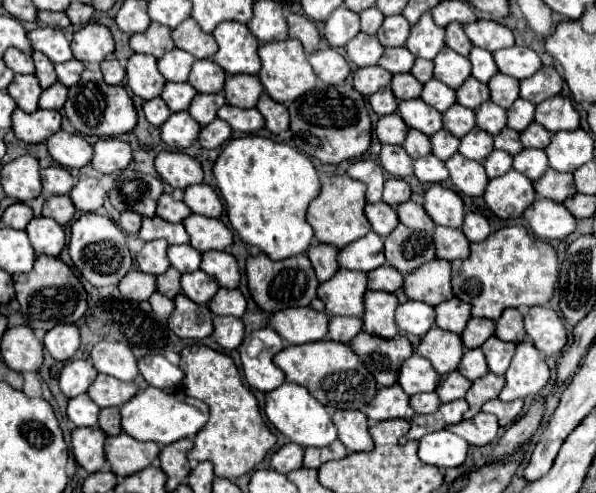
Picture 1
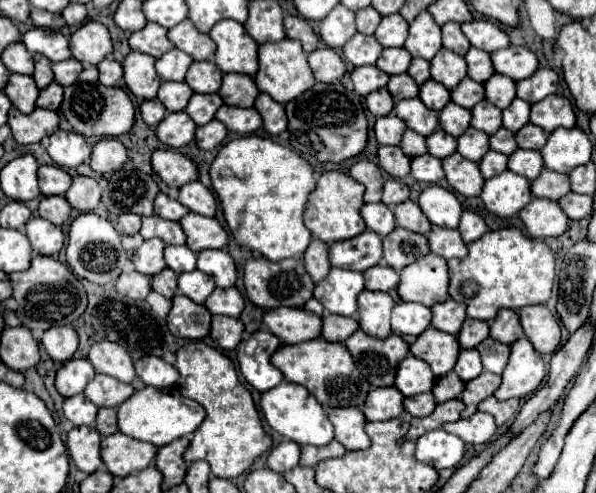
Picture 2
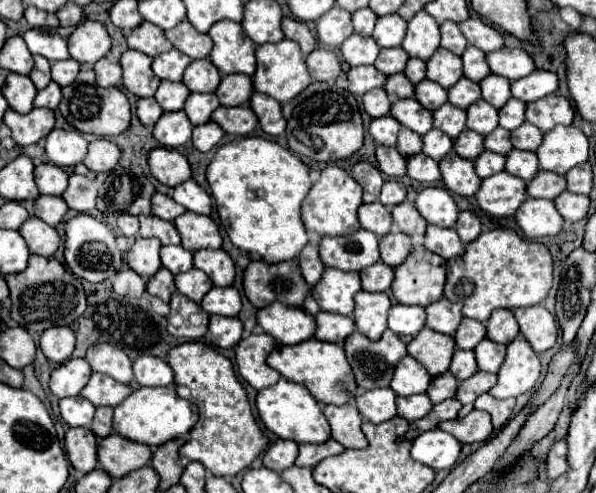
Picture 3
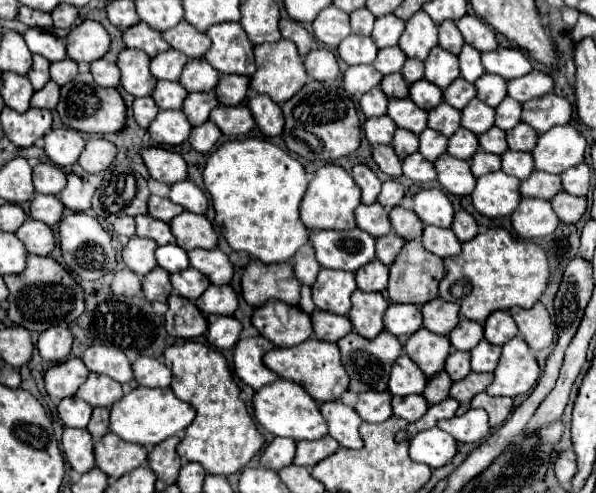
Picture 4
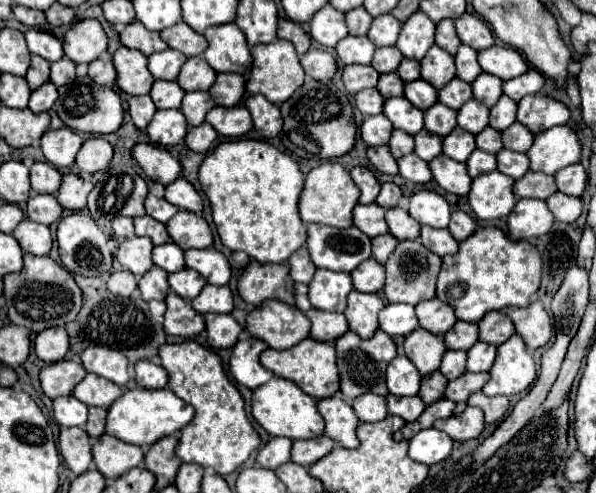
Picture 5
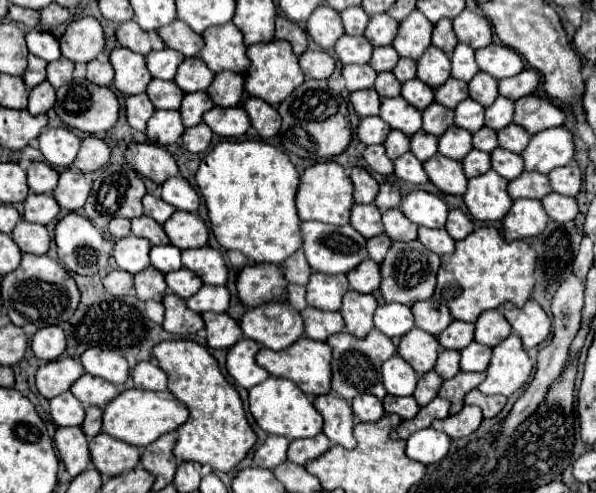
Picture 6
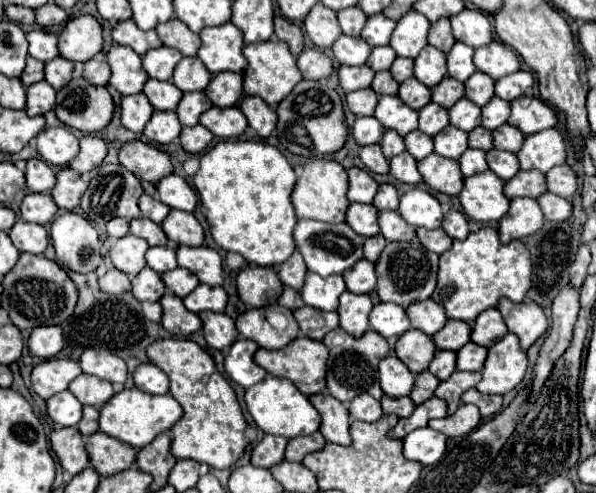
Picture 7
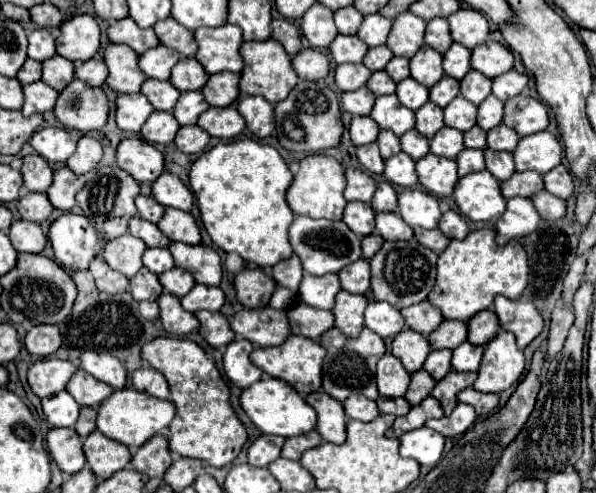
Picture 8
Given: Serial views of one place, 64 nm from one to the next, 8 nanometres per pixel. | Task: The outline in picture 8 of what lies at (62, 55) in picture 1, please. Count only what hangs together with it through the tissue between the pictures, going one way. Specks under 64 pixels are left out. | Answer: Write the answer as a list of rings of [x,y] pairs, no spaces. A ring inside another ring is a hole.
[[[40,28],[40,30],[34,30],[28,38],[28,56],[42,62],[50,56],[56,54],[56,48],[54,48],[54,36],[46,30],[46,28]]]

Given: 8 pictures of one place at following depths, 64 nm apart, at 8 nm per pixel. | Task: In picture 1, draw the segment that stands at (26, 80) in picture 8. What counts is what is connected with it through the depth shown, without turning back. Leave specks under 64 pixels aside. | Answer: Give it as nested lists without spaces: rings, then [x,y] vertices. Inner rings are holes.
[[[32,52],[34,64],[36,64],[36,78],[40,80],[40,88],[48,88],[52,82],[56,82],[54,64],[40,52]]]

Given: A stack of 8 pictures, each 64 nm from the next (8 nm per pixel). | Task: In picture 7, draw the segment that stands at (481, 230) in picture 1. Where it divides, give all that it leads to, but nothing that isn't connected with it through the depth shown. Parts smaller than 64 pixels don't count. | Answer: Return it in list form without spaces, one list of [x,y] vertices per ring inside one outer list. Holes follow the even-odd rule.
[[[450,210],[446,212],[444,220],[442,220],[442,230],[450,236],[450,238],[456,238],[456,240],[464,240],[468,234],[470,234],[470,228],[468,228],[468,220],[462,212],[458,210]]]

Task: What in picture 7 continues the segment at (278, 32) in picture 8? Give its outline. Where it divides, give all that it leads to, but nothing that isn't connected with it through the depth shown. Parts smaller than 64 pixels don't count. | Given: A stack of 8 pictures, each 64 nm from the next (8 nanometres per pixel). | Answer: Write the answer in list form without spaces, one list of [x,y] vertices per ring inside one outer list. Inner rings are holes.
[[[278,16],[278,18],[274,18],[274,28],[276,28],[276,30],[274,30],[276,36],[278,36],[282,42],[288,44],[292,56],[298,56],[298,54],[302,52],[302,48],[304,48],[304,34],[302,34],[300,26],[296,26],[294,22]]]

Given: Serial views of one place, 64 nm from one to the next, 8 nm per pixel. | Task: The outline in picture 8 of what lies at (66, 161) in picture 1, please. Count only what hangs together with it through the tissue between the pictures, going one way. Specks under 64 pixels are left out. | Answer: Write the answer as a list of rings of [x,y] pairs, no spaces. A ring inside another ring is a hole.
[[[42,128],[32,136],[30,144],[48,162],[66,162],[76,148],[76,140],[66,128]]]

